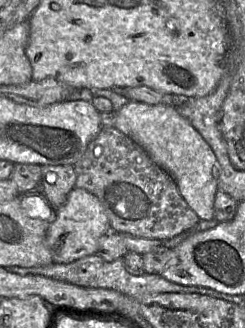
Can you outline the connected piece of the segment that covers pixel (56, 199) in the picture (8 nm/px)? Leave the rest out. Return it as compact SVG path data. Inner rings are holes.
M43 165L42 182L37 187L57 211L75 188L76 172L73 165Z

